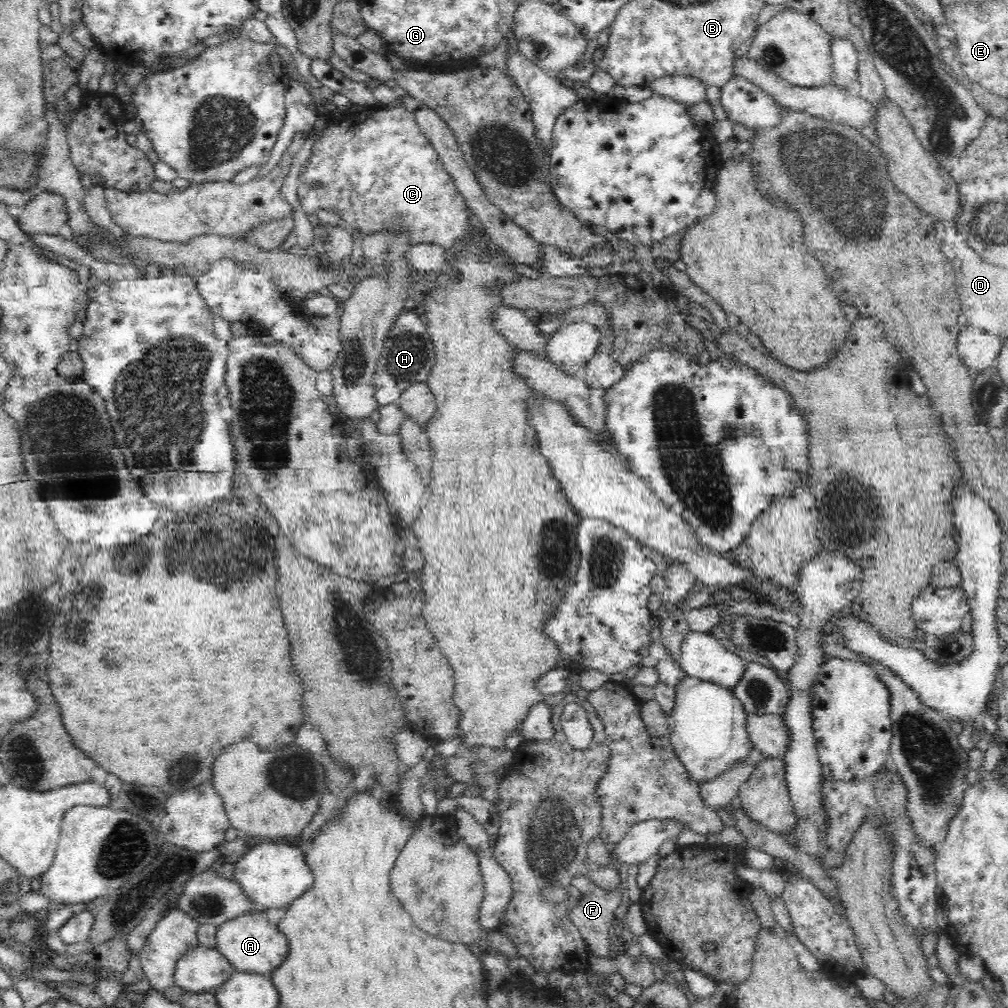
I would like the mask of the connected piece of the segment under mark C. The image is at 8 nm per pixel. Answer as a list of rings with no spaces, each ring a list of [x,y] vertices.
[[[385,108],[384,110],[364,110],[364,112],[348,112],[348,114],[344,114],[344,118],[342,120],[338,120],[336,124],[330,124],[328,128],[324,128],[324,134],[322,136],[318,136],[316,138],[316,142],[314,142],[314,154],[312,154],[312,158],[310,158],[310,162],[308,162],[308,166],[306,166],[306,170],[304,170],[304,174],[301,174],[299,176],[299,187],[297,189],[297,194],[300,198],[300,204],[302,210],[304,210],[307,214],[312,214],[313,212],[316,212],[317,209],[323,209],[323,210],[329,210],[332,212],[336,212],[343,220],[346,222],[346,226],[349,229],[353,228],[359,228],[364,232],[364,234],[368,235],[370,232],[376,232],[376,230],[382,230],[382,228],[387,228],[387,230],[394,231],[400,230],[400,227],[405,228],[406,231],[410,232],[410,239],[413,240],[413,244],[420,244],[420,242],[431,242],[432,244],[438,244],[438,246],[441,246],[443,249],[450,248],[450,246],[454,246],[454,244],[458,244],[458,242],[462,242],[464,240],[464,236],[469,236],[470,232],[473,232],[473,226],[470,224],[470,221],[468,218],[468,205],[466,204],[466,201],[464,201],[464,197],[460,195],[458,192],[458,189],[456,188],[456,185],[454,184],[454,181],[452,178],[448,175],[448,172],[444,170],[442,161],[440,161],[440,157],[438,156],[438,153],[436,152],[436,149],[430,144],[430,141],[425,137],[425,134],[421,131],[420,125],[417,123],[417,120],[415,119],[415,114],[411,111],[404,110],[403,108]]]

